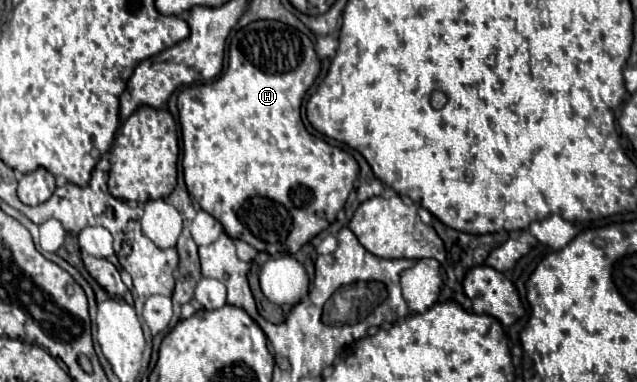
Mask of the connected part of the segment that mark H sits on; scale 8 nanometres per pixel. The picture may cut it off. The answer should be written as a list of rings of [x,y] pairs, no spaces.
[[[257,20],[241,28],[229,44],[227,72],[205,84],[179,92],[179,120],[183,138],[183,174],[193,200],[217,218],[231,238],[245,240],[271,256],[295,254],[303,244],[329,228],[347,202],[359,176],[357,160],[311,136],[301,122],[301,102],[321,70],[309,36],[279,20]]]

